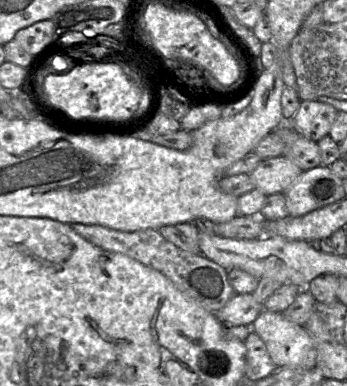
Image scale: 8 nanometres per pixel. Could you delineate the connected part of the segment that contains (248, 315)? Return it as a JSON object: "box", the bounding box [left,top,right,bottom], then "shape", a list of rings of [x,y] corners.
{"box":[214,294,264,327],"shape":[[[235,294],[214,315],[226,327],[249,326],[264,310],[264,304],[256,302],[251,294]]]}

